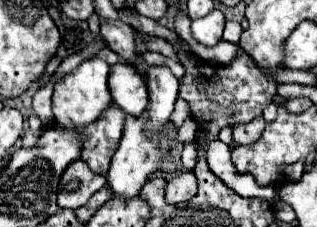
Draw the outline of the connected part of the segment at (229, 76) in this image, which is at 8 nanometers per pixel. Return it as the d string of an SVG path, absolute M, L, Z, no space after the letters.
M178 52L180 62L186 68L186 76L180 80L180 98L190 104L192 116L198 120L200 128L208 134L210 140L218 138L220 128L254 120L262 116L262 110L272 102L276 94L276 82L268 78L258 66L250 60L246 52L238 52L238 58L228 66L214 66L208 62L196 62L182 52Z

